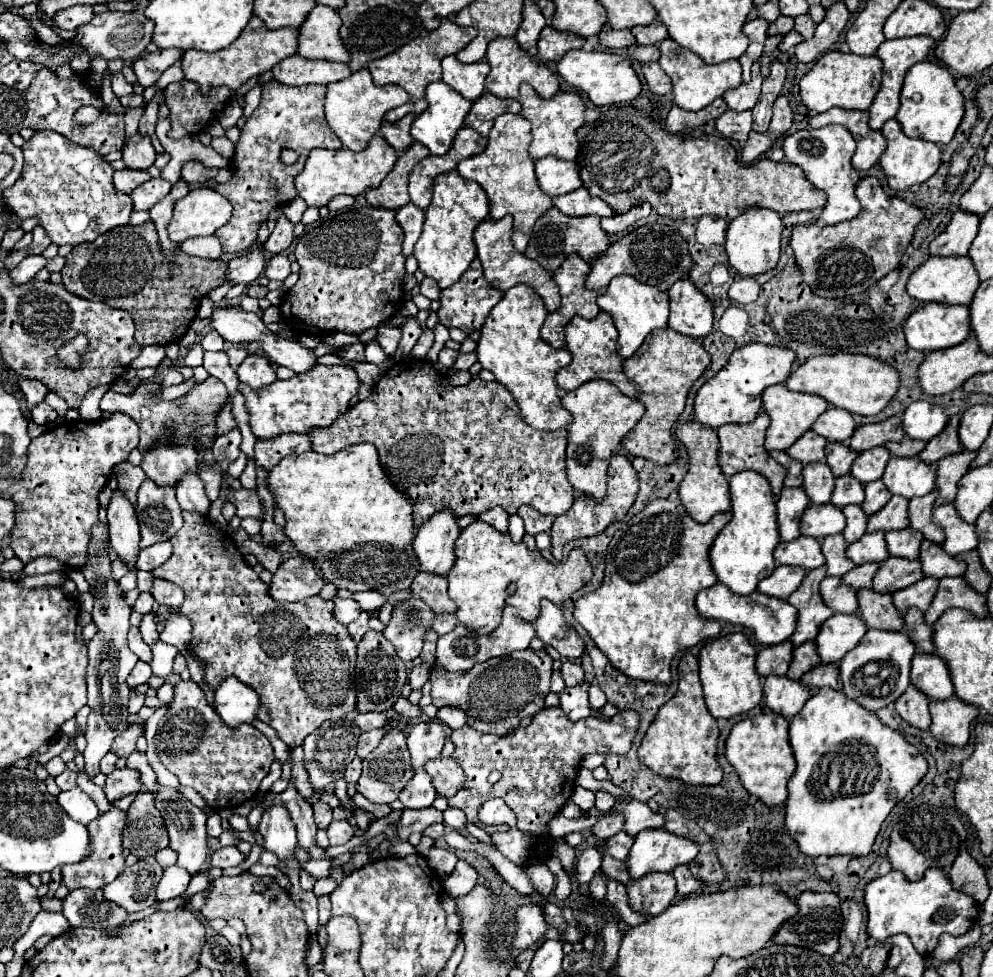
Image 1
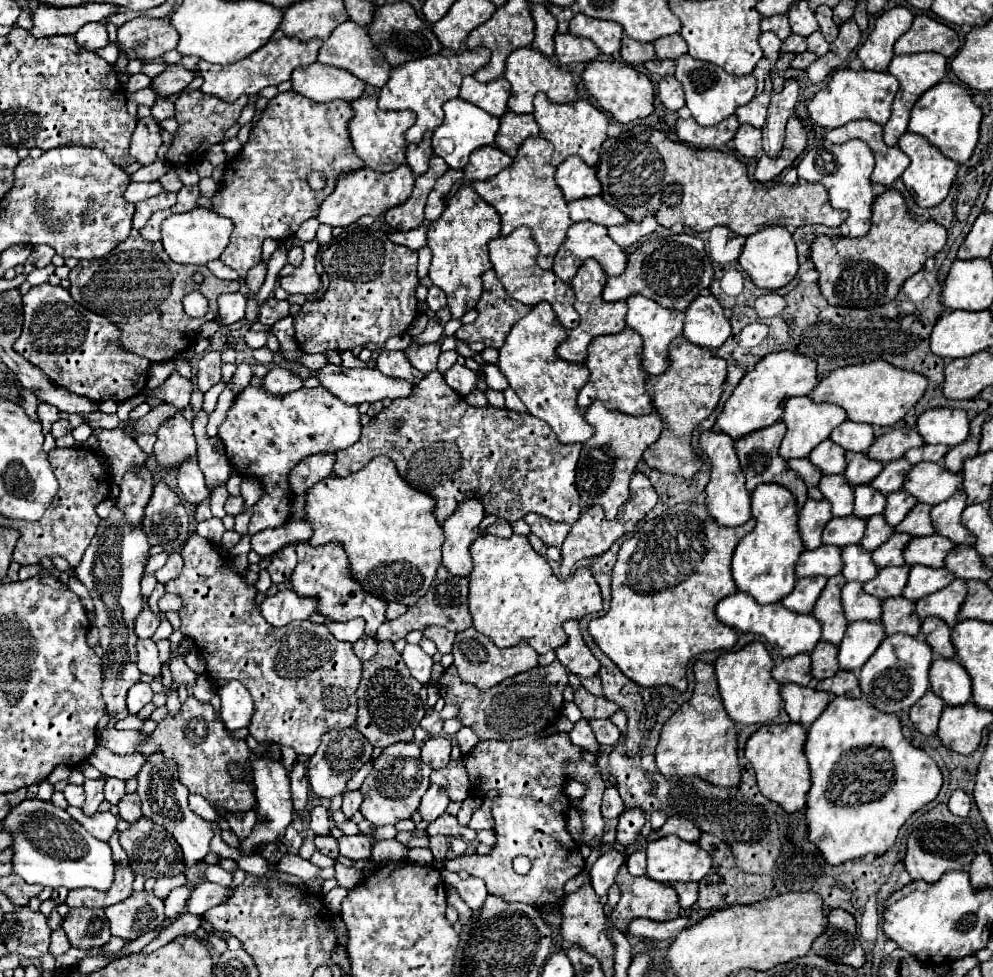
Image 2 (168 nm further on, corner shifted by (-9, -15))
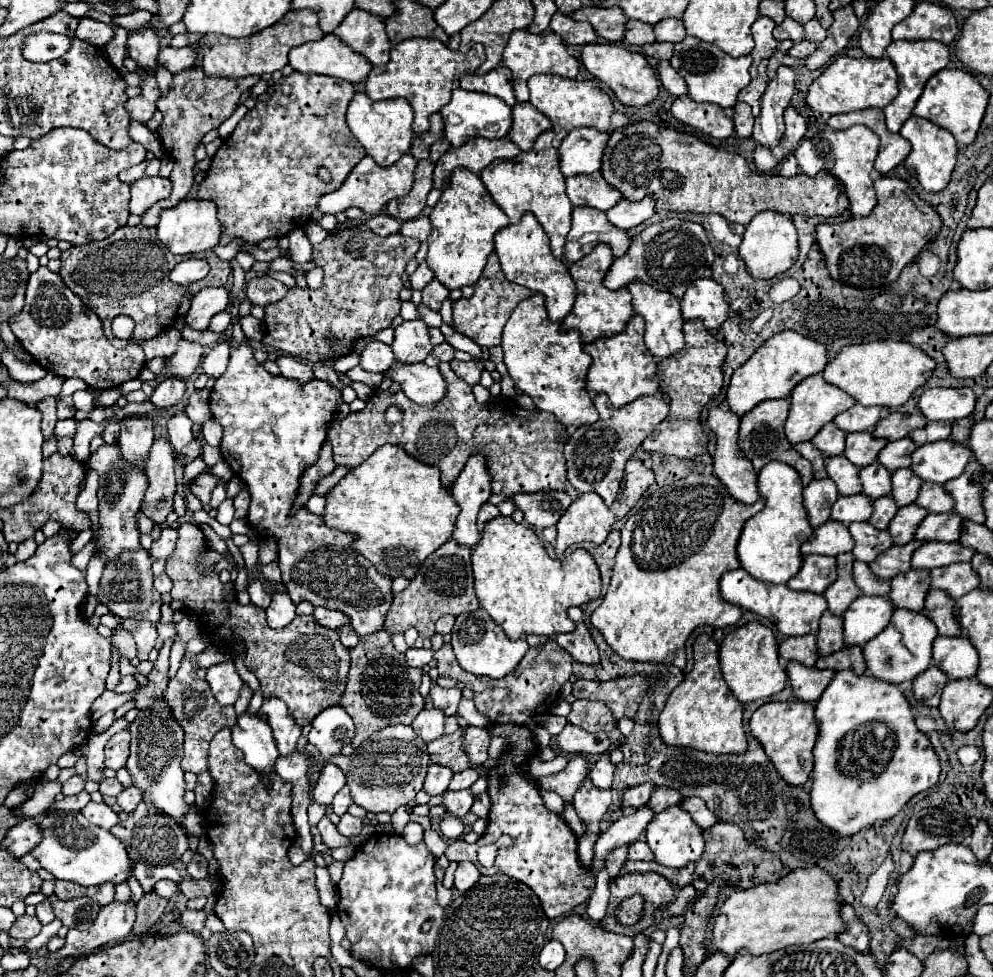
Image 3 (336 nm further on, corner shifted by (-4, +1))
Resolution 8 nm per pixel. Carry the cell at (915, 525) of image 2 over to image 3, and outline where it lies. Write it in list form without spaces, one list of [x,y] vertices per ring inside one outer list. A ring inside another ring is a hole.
[[[922,482],[918,498],[916,498],[914,504],[926,508],[932,514],[940,514],[940,512],[950,512],[952,506],[954,506],[954,500],[946,494],[944,486]]]

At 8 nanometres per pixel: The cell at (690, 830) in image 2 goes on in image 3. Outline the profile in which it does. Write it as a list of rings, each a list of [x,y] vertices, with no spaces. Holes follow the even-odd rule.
[[[684,798],[684,800],[680,802],[680,806],[684,808],[684,812],[688,812],[688,814],[692,816],[692,820],[694,820],[702,830],[704,830],[704,828],[710,828],[712,824],[718,822],[718,818],[706,808],[704,800],[700,800],[700,798]]]

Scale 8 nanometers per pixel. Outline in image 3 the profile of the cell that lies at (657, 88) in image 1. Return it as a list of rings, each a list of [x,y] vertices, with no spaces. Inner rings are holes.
[[[662,60],[662,62],[658,64],[658,76],[660,76],[662,86],[664,86],[664,88],[674,96],[674,98],[684,96],[684,94],[688,92],[684,78],[682,78],[682,76],[680,76],[672,66],[670,66],[668,60]]]

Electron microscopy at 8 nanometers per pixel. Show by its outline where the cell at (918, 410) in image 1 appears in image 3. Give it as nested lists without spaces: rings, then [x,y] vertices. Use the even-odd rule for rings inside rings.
[[[930,388],[920,396],[918,406],[928,422],[956,422],[972,414],[974,402],[972,388]]]

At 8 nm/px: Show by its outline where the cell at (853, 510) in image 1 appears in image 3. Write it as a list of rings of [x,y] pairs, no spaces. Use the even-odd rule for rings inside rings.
[[[882,496],[880,500],[874,500],[874,512],[872,512],[872,516],[870,516],[870,524],[874,526],[874,528],[878,528],[878,530],[886,530],[886,526],[888,526],[888,522],[894,518],[894,514],[898,512],[898,506],[896,506],[896,502],[890,498],[890,496]]]

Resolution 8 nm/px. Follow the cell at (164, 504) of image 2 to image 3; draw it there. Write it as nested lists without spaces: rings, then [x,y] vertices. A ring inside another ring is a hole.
[[[154,440],[150,458],[146,464],[148,490],[142,502],[142,512],[158,526],[166,522],[166,516],[174,510],[174,494],[176,494],[176,478],[174,478],[174,450],[168,440]]]

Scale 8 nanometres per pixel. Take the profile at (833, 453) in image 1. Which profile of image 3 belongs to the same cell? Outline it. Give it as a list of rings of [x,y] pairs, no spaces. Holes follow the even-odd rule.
[[[854,432],[846,436],[846,452],[844,456],[858,468],[872,464],[878,452],[886,446],[888,440],[874,438],[870,432]]]

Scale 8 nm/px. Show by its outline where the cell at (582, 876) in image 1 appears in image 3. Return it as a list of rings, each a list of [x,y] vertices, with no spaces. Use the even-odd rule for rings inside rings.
[[[648,806],[640,808],[632,816],[622,816],[614,824],[608,826],[608,830],[600,832],[596,844],[594,844],[594,860],[606,860],[608,854],[624,844],[632,844],[640,838],[648,822],[652,820],[652,810]]]

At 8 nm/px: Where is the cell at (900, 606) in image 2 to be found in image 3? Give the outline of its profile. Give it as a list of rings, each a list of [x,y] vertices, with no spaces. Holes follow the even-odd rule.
[[[910,570],[906,574],[896,576],[892,582],[888,600],[894,608],[904,608],[912,612],[920,612],[924,608],[924,598],[930,586],[930,572],[928,570]]]

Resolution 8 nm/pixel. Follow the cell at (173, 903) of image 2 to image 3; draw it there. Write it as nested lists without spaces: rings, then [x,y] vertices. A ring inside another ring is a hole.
[[[160,880],[156,882],[156,892],[162,896],[162,898],[172,898],[176,892],[178,892],[178,884],[172,882],[172,880]]]

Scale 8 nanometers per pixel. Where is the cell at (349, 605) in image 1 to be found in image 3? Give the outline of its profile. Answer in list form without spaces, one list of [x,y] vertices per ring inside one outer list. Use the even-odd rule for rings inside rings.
[[[318,606],[314,608],[314,618],[318,624],[326,626],[326,628],[342,628],[344,624],[348,624],[348,616],[344,616],[342,612],[336,612],[336,610],[330,610],[330,608],[324,608],[324,606]]]

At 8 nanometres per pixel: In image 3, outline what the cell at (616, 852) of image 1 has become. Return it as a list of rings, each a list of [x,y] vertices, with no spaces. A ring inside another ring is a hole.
[[[638,840],[628,846],[628,860],[654,860],[652,850],[644,840]]]

